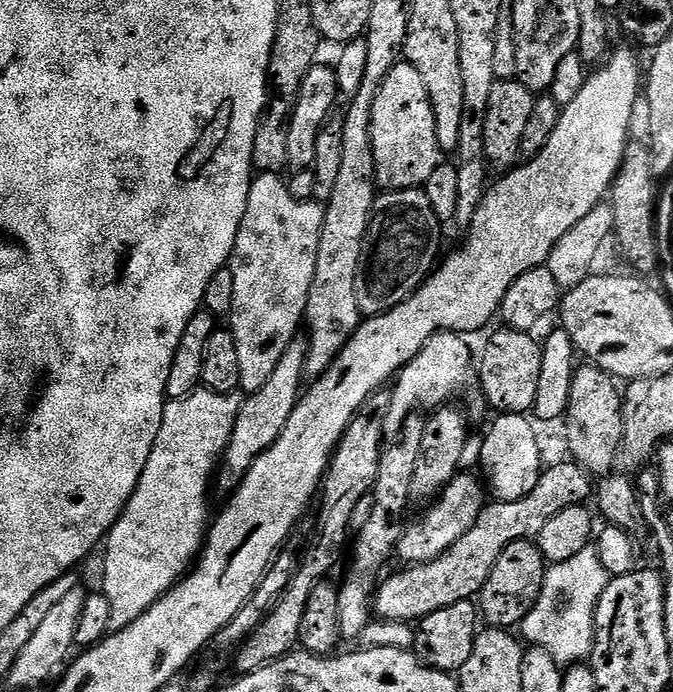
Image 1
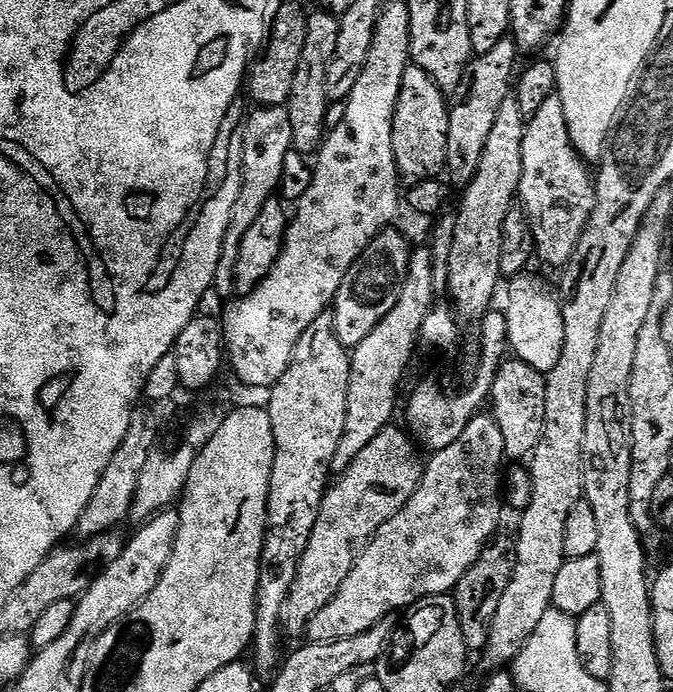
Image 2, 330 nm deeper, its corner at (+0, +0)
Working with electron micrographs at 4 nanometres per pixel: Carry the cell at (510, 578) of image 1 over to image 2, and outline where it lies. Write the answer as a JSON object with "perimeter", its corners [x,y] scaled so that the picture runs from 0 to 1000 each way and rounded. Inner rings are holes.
{"perimeter":[[[738,773],[719,788],[719,793],[710,801],[710,806],[686,829],[686,835],[678,842],[675,851],[675,866],[681,893],[686,905],[689,925],[698,934],[707,929],[724,926],[725,906],[731,903],[734,887],[740,883],[740,868],[746,864],[746,857],[752,847],[758,847],[758,835],[764,829],[767,816],[767,783],[759,773]]]}

